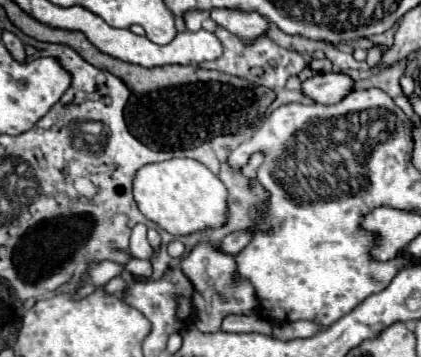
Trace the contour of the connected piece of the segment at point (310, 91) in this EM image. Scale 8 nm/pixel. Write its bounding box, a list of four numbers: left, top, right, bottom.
[303,72,355,104]

